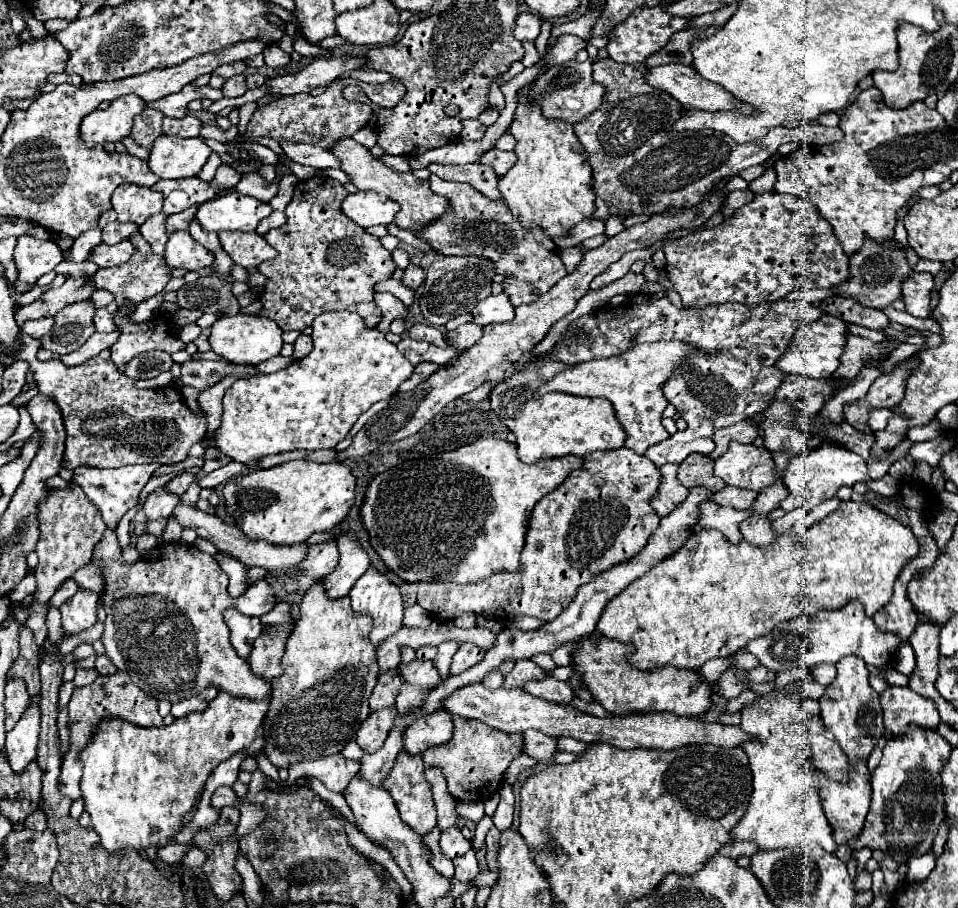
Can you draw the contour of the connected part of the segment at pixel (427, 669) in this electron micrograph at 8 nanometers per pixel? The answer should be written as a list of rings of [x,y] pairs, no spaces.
[[[411,662],[411,664],[399,664],[399,672],[401,676],[415,686],[423,686],[423,688],[431,688],[437,686],[441,682],[441,674],[439,670],[433,666],[433,662]]]

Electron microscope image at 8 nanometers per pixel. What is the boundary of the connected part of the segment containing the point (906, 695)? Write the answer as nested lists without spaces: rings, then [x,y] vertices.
[[[891,686],[881,696],[885,730],[889,736],[899,736],[909,724],[923,728],[937,728],[939,712],[933,700],[921,698],[909,686]]]

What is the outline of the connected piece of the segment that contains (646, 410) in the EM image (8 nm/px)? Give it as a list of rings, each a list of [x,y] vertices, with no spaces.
[[[653,342],[653,344],[639,344],[619,356],[609,356],[601,360],[591,360],[577,364],[573,370],[559,372],[555,378],[551,378],[543,388],[537,390],[537,394],[545,392],[565,392],[575,396],[587,396],[587,398],[606,398],[613,404],[615,416],[619,424],[625,430],[625,446],[635,450],[637,454],[643,454],[649,446],[663,442],[669,438],[669,432],[661,426],[661,414],[667,406],[667,398],[663,396],[661,388],[665,386],[667,378],[687,360],[689,354],[713,354],[717,350],[697,350],[685,342]]]

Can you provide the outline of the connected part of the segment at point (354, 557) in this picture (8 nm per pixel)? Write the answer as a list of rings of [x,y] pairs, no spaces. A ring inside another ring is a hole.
[[[345,530],[337,536],[337,546],[339,546],[341,560],[335,572],[323,578],[329,598],[347,596],[353,584],[357,582],[357,578],[361,578],[361,574],[369,568],[369,554],[359,544],[357,536],[351,530]]]

